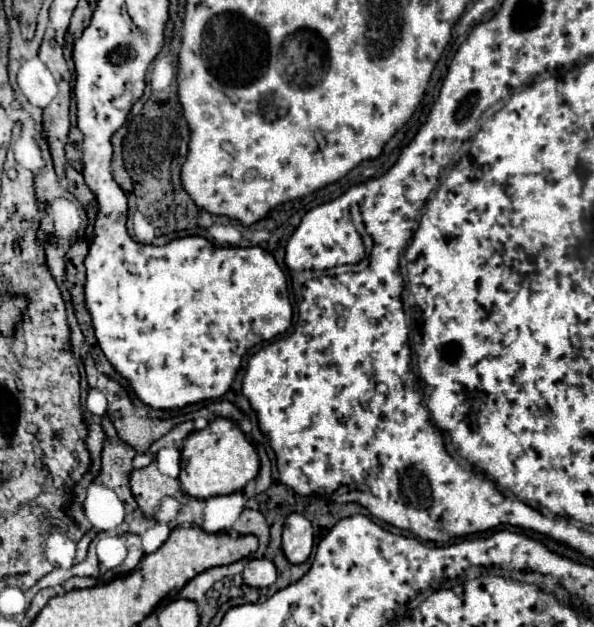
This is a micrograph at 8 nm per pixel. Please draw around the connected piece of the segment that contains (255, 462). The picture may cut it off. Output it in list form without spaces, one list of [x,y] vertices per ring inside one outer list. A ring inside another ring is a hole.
[[[215,419],[205,429],[193,431],[181,451],[181,487],[187,495],[209,499],[243,491],[245,485],[259,473],[259,457],[253,445],[245,439],[239,425],[231,419]]]

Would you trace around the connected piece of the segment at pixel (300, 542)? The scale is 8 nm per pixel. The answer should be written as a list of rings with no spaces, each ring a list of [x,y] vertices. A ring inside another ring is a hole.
[[[291,513],[283,527],[283,553],[289,563],[307,561],[313,551],[313,527],[301,513]]]

